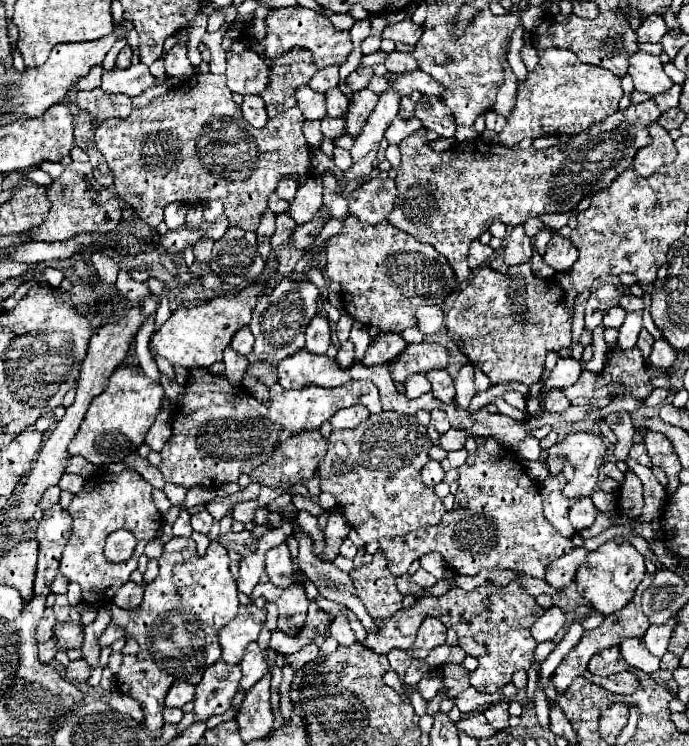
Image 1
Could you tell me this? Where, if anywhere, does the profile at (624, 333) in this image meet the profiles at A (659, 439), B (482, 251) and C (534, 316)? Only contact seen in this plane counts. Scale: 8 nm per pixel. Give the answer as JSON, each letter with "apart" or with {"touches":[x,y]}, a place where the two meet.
{"A":"apart","B":"apart","C":"apart"}

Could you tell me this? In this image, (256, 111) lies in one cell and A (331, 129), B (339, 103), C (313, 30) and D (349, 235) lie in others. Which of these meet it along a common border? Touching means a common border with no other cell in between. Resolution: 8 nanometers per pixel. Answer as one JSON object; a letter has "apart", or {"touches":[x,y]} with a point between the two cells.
{"A":"apart","B":"apart","C":"apart","D":"apart"}

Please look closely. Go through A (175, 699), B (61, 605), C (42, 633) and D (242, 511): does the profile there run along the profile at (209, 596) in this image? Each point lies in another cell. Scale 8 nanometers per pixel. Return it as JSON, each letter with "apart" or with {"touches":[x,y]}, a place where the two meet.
{"A":{"touches":[172,683]},"B":"apart","C":"apart","D":"apart"}

